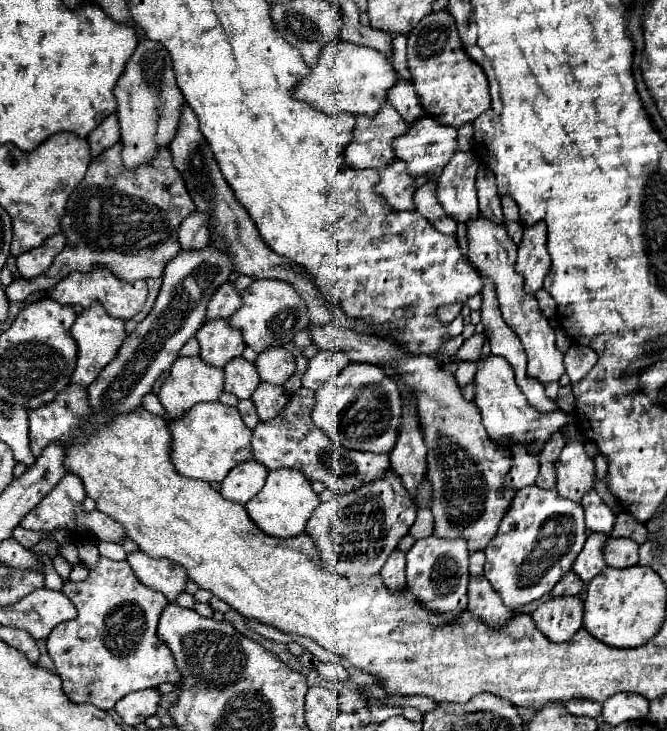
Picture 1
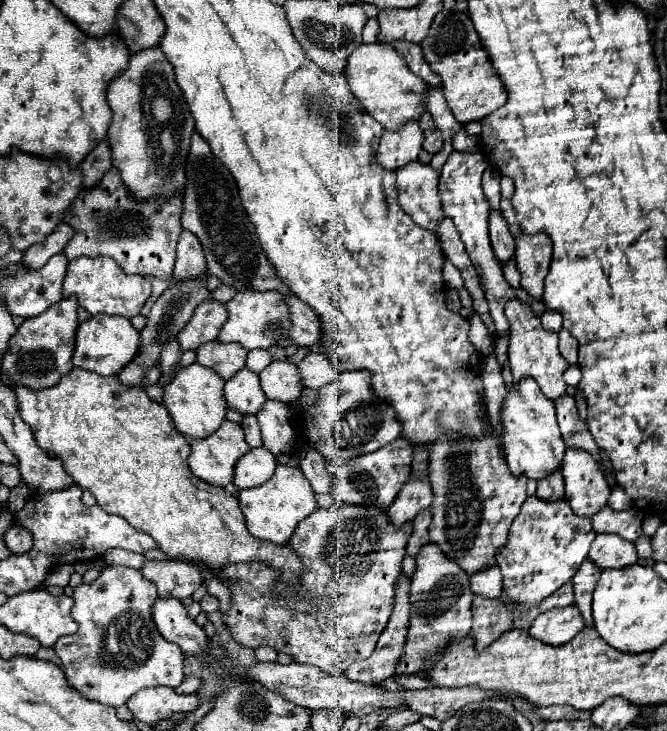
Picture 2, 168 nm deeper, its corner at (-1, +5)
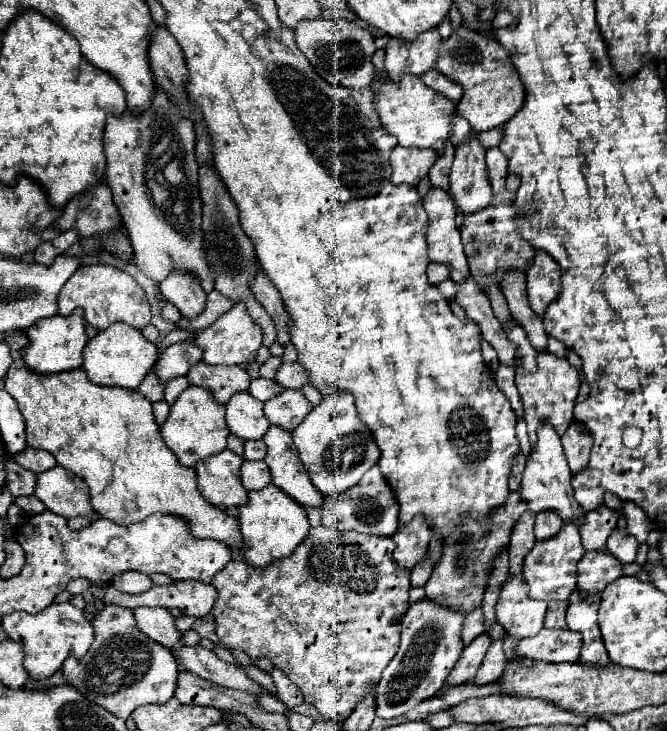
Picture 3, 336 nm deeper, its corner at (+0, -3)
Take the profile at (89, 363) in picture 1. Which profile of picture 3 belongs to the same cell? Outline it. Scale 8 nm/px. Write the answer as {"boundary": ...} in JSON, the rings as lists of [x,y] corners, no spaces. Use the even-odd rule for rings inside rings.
{"boundary":[[[115,323],[115,325],[109,325],[105,331],[99,331],[93,339],[87,341],[83,349],[83,359],[85,361],[81,369],[95,385],[115,385],[125,389],[137,389],[137,385],[143,381],[143,377],[157,361],[157,347],[155,343],[149,343],[139,329],[125,323]]]}

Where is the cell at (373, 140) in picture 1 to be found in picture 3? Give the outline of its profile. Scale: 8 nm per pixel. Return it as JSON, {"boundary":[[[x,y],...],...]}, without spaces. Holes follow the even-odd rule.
{"boundary":[[[395,147],[391,151],[391,181],[395,185],[407,183],[417,185],[427,173],[429,167],[435,163],[437,151],[435,149],[417,149],[417,147]]]}

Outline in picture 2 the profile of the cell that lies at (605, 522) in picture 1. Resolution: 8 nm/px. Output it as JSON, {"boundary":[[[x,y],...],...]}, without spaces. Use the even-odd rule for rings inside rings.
{"boundary":[[[604,507],[596,517],[592,517],[592,525],[596,533],[616,533],[634,543],[642,535],[642,513],[638,509],[614,511],[612,507]]]}

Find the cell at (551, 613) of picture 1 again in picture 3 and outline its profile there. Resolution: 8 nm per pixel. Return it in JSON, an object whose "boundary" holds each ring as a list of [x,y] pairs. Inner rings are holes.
{"boundary":[[[541,629],[537,635],[519,641],[515,657],[561,663],[561,661],[577,661],[579,653],[581,653],[579,633],[571,629]]]}

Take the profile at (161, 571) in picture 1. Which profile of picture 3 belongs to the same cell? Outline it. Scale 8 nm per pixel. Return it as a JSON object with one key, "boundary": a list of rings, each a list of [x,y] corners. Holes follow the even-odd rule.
{"boundary":[[[175,581],[171,585],[153,585],[151,589],[130,595],[123,593],[113,586],[107,589],[105,603],[123,605],[129,609],[135,607],[167,607],[181,609],[185,615],[205,617],[211,613],[217,591],[211,583],[201,581]]]}

